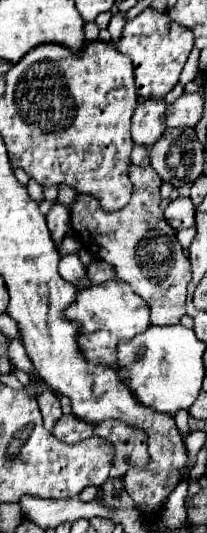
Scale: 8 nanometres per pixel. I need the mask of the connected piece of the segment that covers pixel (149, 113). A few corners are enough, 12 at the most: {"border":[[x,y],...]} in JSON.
{"border":[[140,98],[132,116],[136,144],[152,146],[166,130],[164,98]]}

